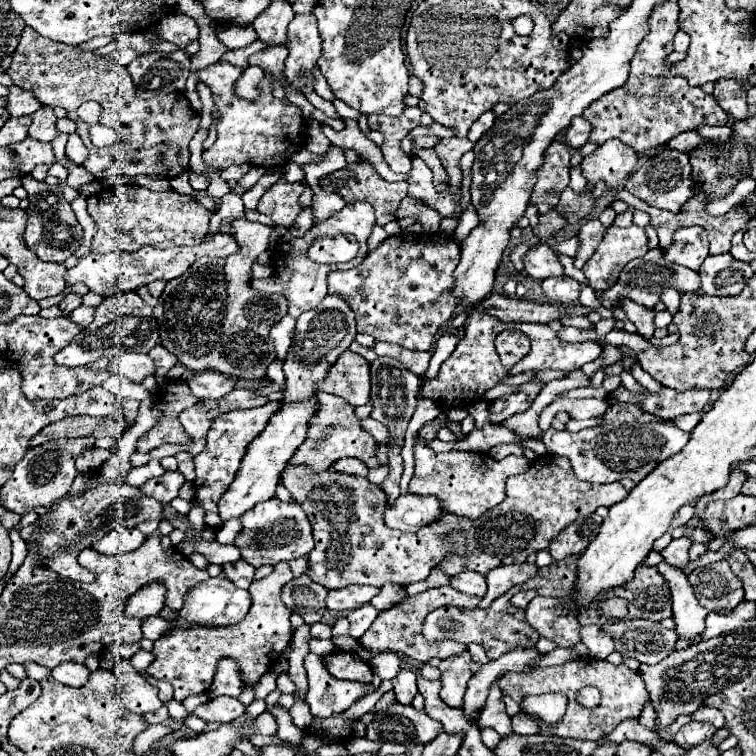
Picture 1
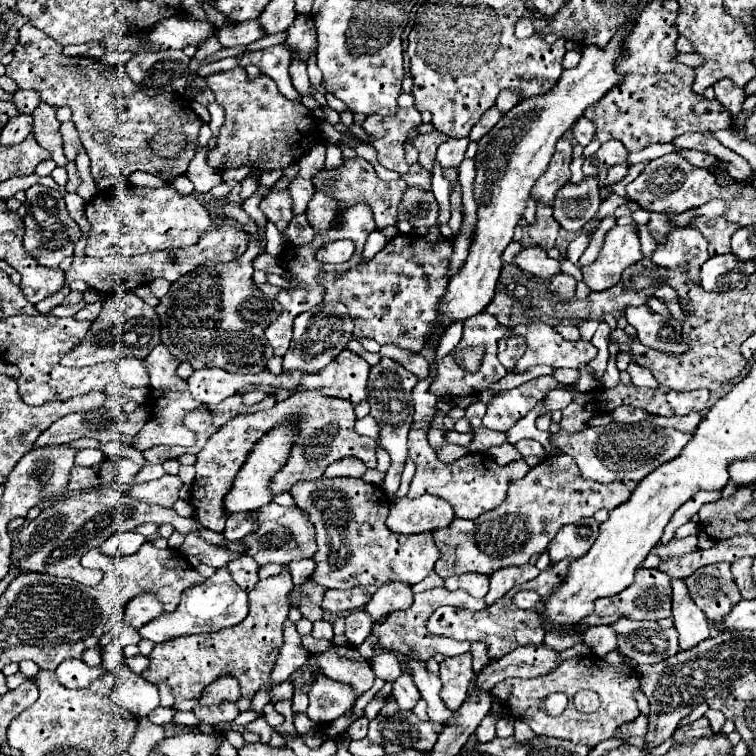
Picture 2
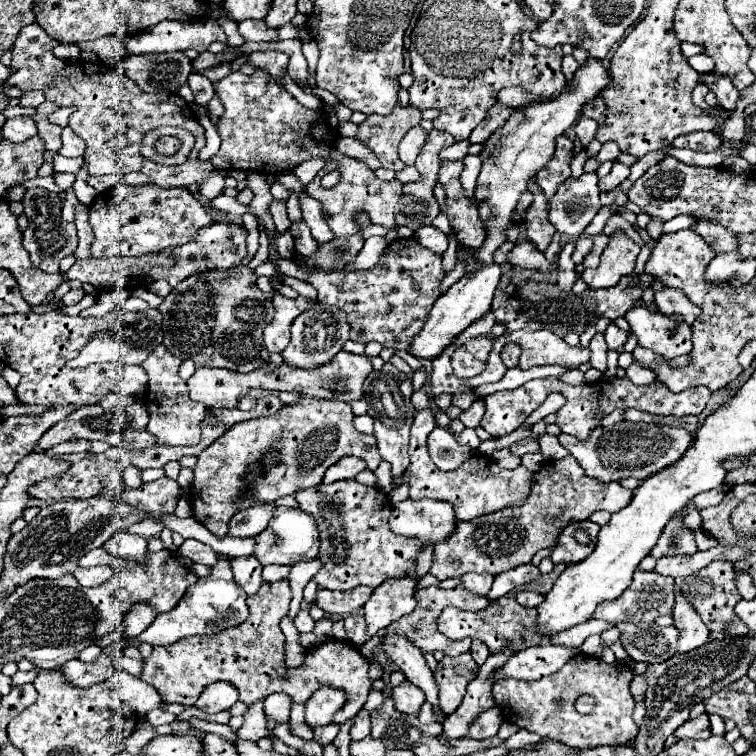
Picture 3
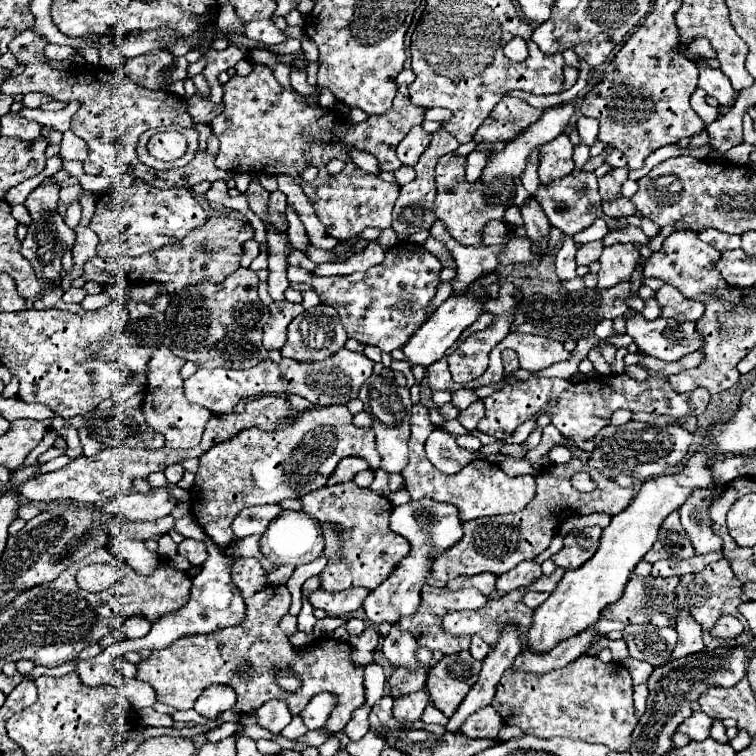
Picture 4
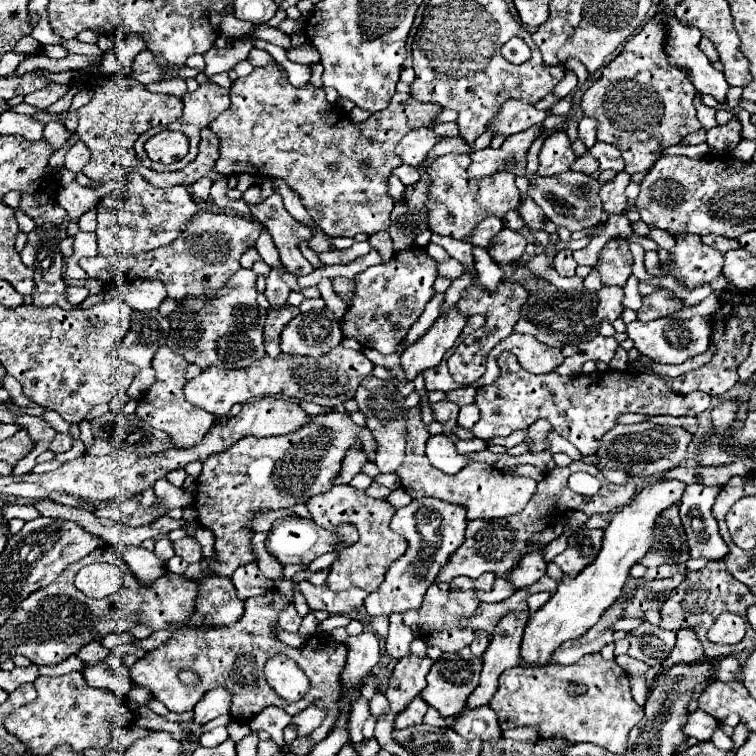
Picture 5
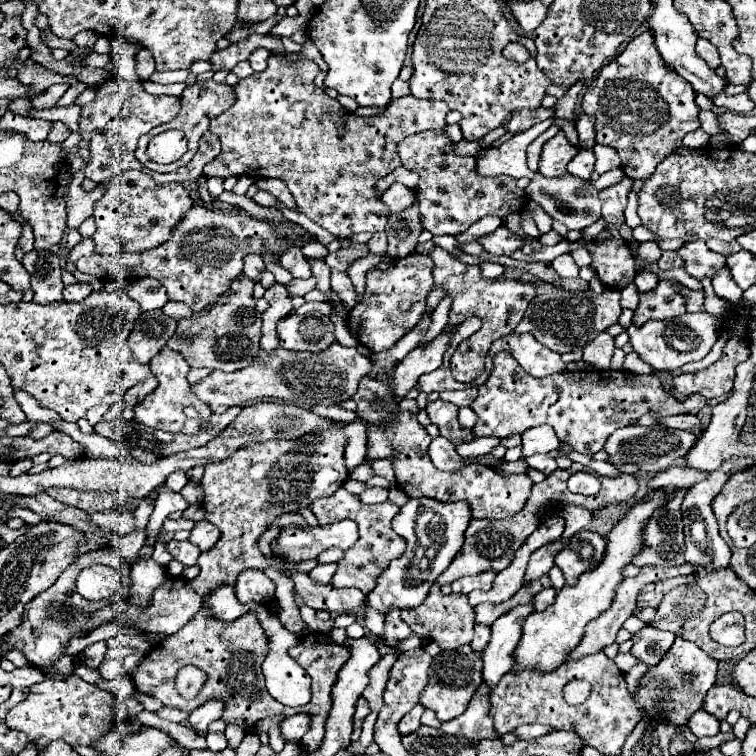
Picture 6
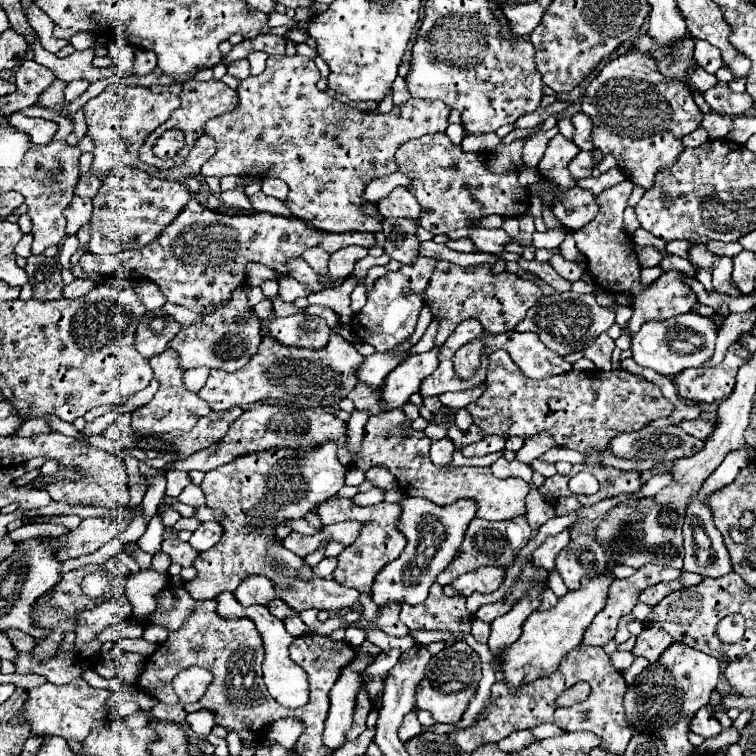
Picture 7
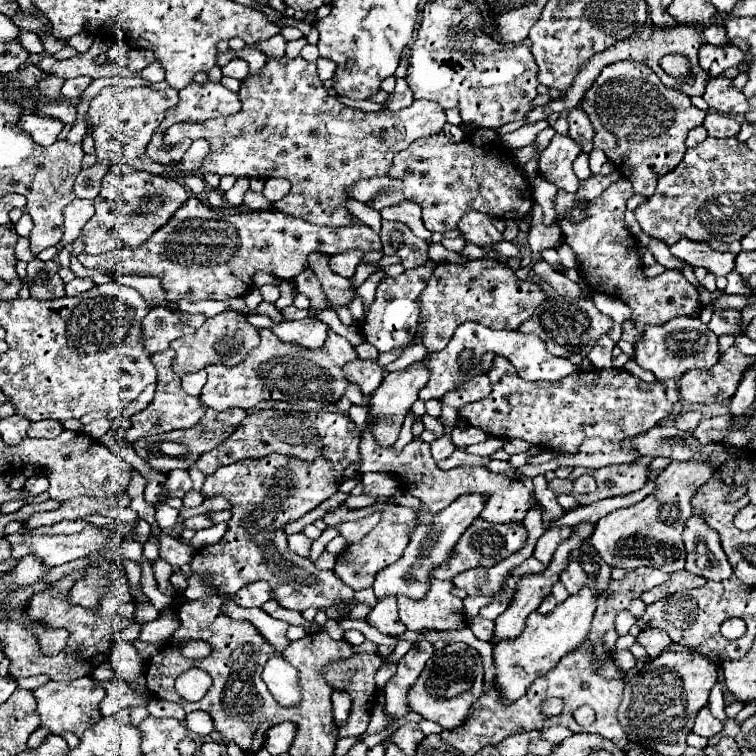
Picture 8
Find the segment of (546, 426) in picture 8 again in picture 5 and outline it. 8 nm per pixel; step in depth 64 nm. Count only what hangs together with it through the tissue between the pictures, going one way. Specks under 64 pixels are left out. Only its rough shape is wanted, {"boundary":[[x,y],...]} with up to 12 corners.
{"boundary":[[648,372],[528,374],[478,390],[474,436],[546,418],[584,456],[622,412],[698,416],[710,396]]}

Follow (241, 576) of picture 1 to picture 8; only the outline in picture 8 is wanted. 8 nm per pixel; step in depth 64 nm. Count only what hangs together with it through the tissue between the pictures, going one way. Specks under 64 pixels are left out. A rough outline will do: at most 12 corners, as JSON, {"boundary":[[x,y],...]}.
{"boundary":[[266,580],[250,582],[236,592],[242,608],[262,606],[270,600]]}

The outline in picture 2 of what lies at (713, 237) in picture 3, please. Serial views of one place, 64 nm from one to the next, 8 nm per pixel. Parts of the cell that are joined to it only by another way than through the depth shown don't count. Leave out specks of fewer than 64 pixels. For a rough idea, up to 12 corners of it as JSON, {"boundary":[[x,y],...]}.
{"boundary":[[696,216],[698,228],[710,244],[710,256],[728,254],[738,226],[726,218]]}

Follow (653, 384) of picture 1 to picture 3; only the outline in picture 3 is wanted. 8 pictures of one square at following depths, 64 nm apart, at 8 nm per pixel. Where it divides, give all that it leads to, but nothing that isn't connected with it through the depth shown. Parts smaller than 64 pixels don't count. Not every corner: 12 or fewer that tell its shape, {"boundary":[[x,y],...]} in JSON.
{"boundary":[[630,364],[626,376],[634,384],[652,384],[656,380],[650,368]]}

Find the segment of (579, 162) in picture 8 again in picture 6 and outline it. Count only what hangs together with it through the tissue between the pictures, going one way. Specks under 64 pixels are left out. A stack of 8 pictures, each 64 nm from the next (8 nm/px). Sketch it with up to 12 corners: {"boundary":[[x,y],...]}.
{"boundary":[[578,150],[568,172],[588,180],[594,172],[592,150]]}

